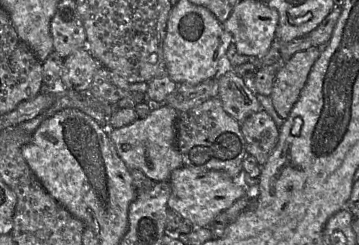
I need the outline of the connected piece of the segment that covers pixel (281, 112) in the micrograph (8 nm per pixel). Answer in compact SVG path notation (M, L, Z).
M314 47L293 55L280 65L270 98L276 112L284 120L298 101L320 53L321 48Z

